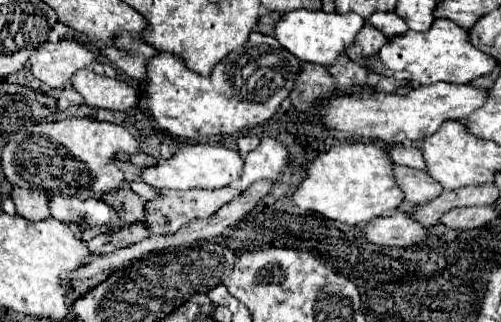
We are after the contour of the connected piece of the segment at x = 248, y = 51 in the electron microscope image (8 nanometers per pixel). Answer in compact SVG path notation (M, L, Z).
M251 32L249 34L249 42L243 44L239 50L233 50L231 54L227 54L227 58L223 58L223 62L219 62L219 66L213 66L211 74L209 76L199 76L195 72L191 72L189 68L183 66L181 58L173 56L173 54L155 54L149 62L147 62L147 84L145 84L145 98L147 98L147 108L149 108L149 114L153 116L153 120L157 122L159 128L167 130L169 134L173 136L181 136L181 138L198 139L206 136L215 136L215 134L233 134L241 128L247 128L247 126L255 126L259 122L265 122L269 120L277 108L281 106L283 98L289 96L289 90L295 86L295 76L299 74L299 60L293 56L293 54L287 54L287 50L283 50L283 46L279 46L279 42L275 42L273 36L265 36L265 34L259 34L259 32Z

